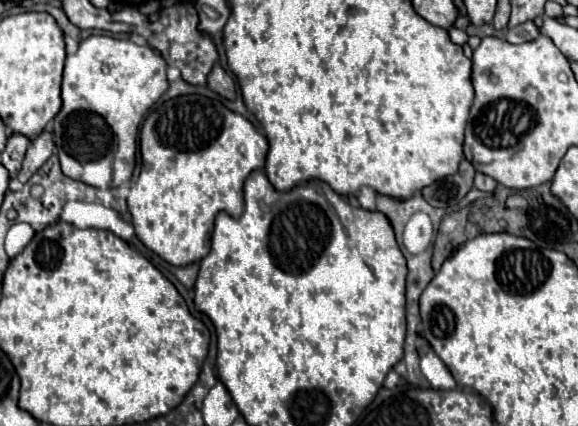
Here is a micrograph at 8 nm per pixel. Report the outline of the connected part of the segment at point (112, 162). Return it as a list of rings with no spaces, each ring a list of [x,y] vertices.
[[[90,35],[80,41],[80,49],[66,57],[62,81],[62,109],[54,117],[54,143],[58,149],[62,173],[98,189],[118,187],[130,181],[136,167],[138,127],[148,109],[168,89],[166,61],[148,45],[132,39],[116,39],[108,35]]]

